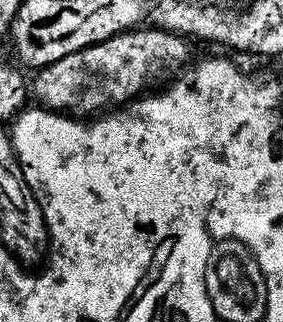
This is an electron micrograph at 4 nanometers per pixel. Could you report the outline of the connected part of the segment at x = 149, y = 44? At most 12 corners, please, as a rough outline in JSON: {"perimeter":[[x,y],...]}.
{"perimeter":[[128,30],[32,78],[47,110],[98,116],[190,54],[183,35]]}

